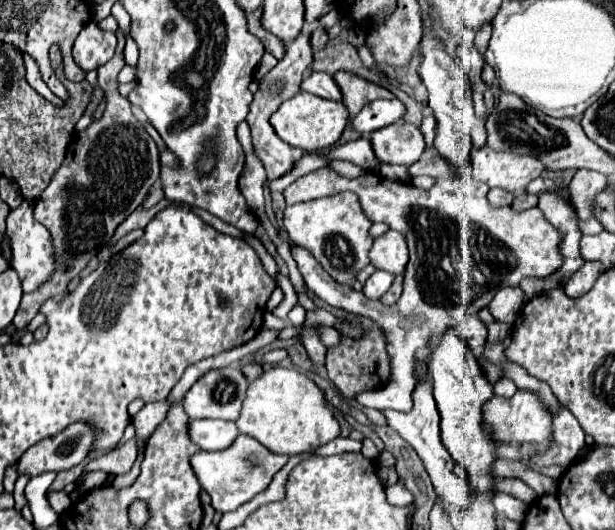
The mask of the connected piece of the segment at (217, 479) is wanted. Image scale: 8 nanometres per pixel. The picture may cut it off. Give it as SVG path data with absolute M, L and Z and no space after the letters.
M239 434L233 444L221 452L197 452L191 458L193 472L201 484L201 488L213 498L213 508L217 512L231 512L237 510L241 504L249 502L255 494L263 492L271 478L287 464L287 456L277 456L269 452L261 442L251 436Z

